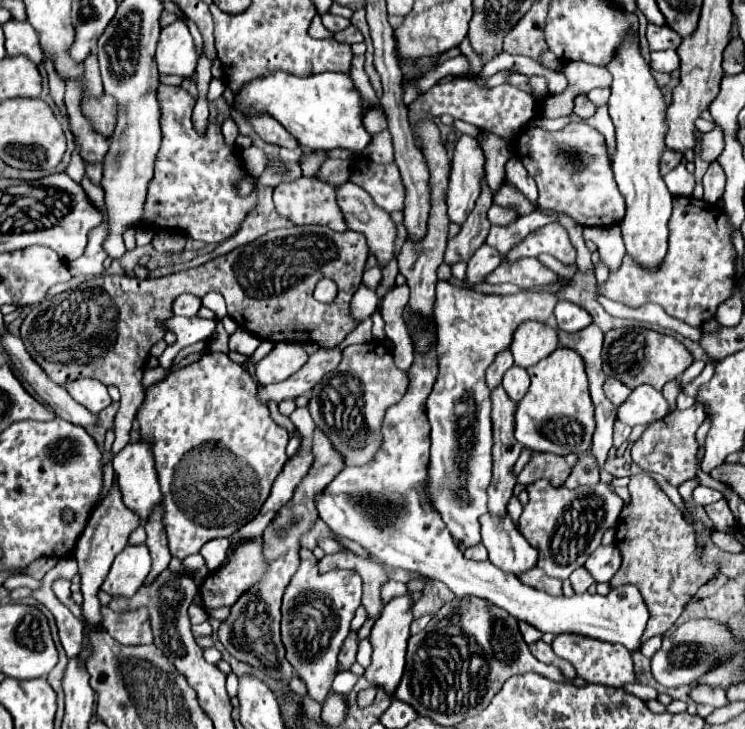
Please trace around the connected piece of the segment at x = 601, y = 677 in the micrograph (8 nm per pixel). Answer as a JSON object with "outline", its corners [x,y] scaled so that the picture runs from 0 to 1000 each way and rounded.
{"outline":[[[753,868],[742,877],[740,888],[750,901],[761,904],[772,915],[774,929],[785,931],[788,937],[809,937],[817,942],[836,942],[844,937],[855,937],[847,896],[842,896],[836,885],[815,885],[809,879],[799,879],[796,874],[772,874],[766,868]]]}

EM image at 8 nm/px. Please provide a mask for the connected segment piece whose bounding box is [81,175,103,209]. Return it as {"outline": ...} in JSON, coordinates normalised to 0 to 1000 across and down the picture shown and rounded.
{"outline":[[[117,240],[111,243],[109,254],[111,254],[111,259],[114,259],[117,270],[122,273],[122,278],[125,278],[128,284],[138,287],[138,259],[136,259],[136,257],[130,257],[130,254],[125,254],[125,251],[119,248],[119,243],[117,243]]]}

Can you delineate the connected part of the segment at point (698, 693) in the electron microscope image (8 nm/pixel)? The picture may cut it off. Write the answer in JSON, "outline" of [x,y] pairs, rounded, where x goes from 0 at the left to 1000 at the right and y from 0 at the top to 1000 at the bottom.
{"outline":[[[933,937],[930,945],[928,945],[928,956],[936,964],[944,964],[944,967],[957,967],[957,970],[976,970],[979,967],[976,951],[968,942],[954,942],[954,940]]]}

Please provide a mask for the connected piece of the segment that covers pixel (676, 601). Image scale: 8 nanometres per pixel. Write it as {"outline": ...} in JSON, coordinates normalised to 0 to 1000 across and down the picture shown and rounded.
{"outline":[[[868,649],[847,652],[844,676],[847,690],[834,701],[828,717],[828,750],[834,753],[836,772],[820,794],[820,805],[831,805],[836,800],[858,805],[874,841],[863,871],[866,879],[903,860],[936,808],[964,785],[965,774],[936,770],[928,717]]]}

